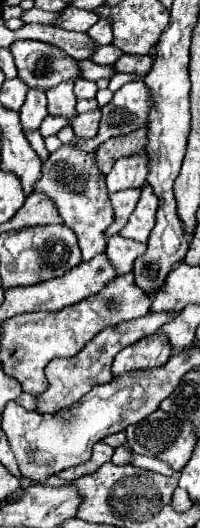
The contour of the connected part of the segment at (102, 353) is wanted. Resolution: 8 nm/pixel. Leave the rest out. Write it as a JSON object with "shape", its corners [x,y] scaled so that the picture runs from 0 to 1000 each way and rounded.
{"shape":[[[740,593],[730,600],[670,604],[670,608],[630,608],[610,616],[570,616],[570,619],[530,619],[510,631],[490,631],[460,646],[440,646],[420,653],[420,661],[350,676],[350,680],[270,680],[230,691],[220,706],[240,718],[240,737],[210,748],[180,748],[180,778],[190,782],[290,782],[300,775],[340,775],[370,763],[390,763],[470,729],[510,729],[510,725],[550,725],[560,722],[560,684],[570,676],[640,653],[680,650],[710,638],[740,638],[760,631],[780,631],[820,612],[860,608],[870,597],[850,593]]]}

